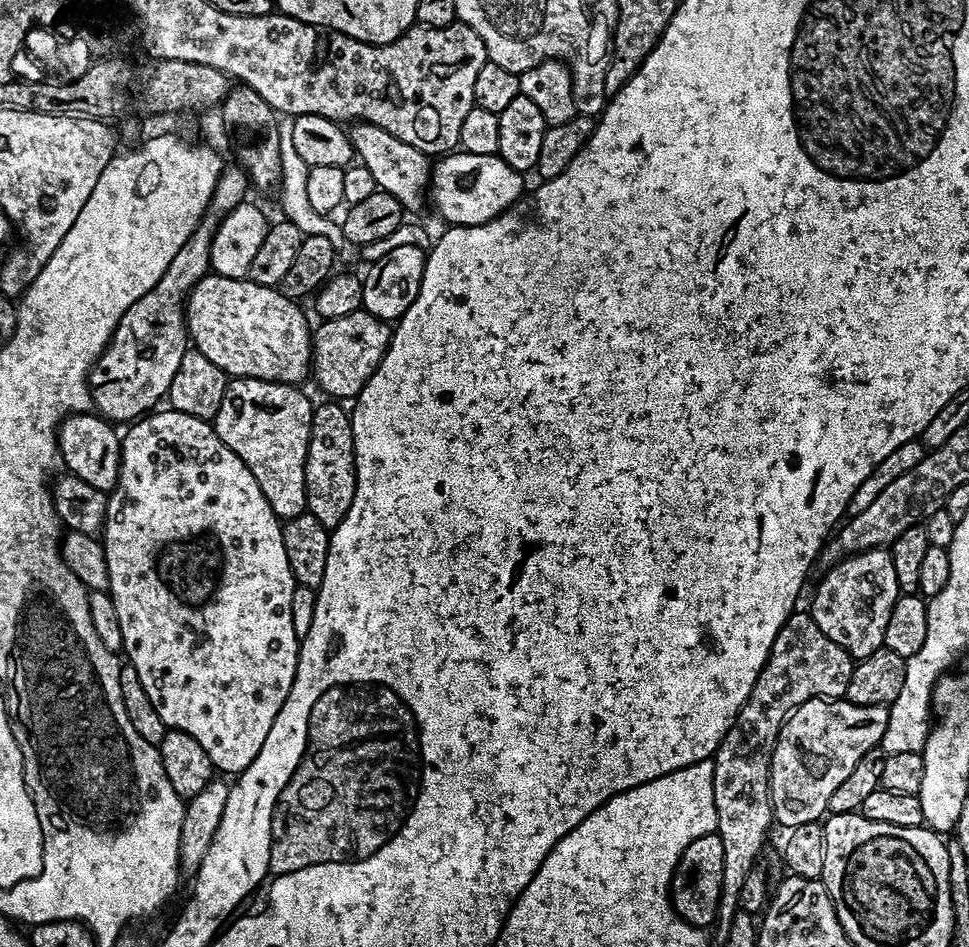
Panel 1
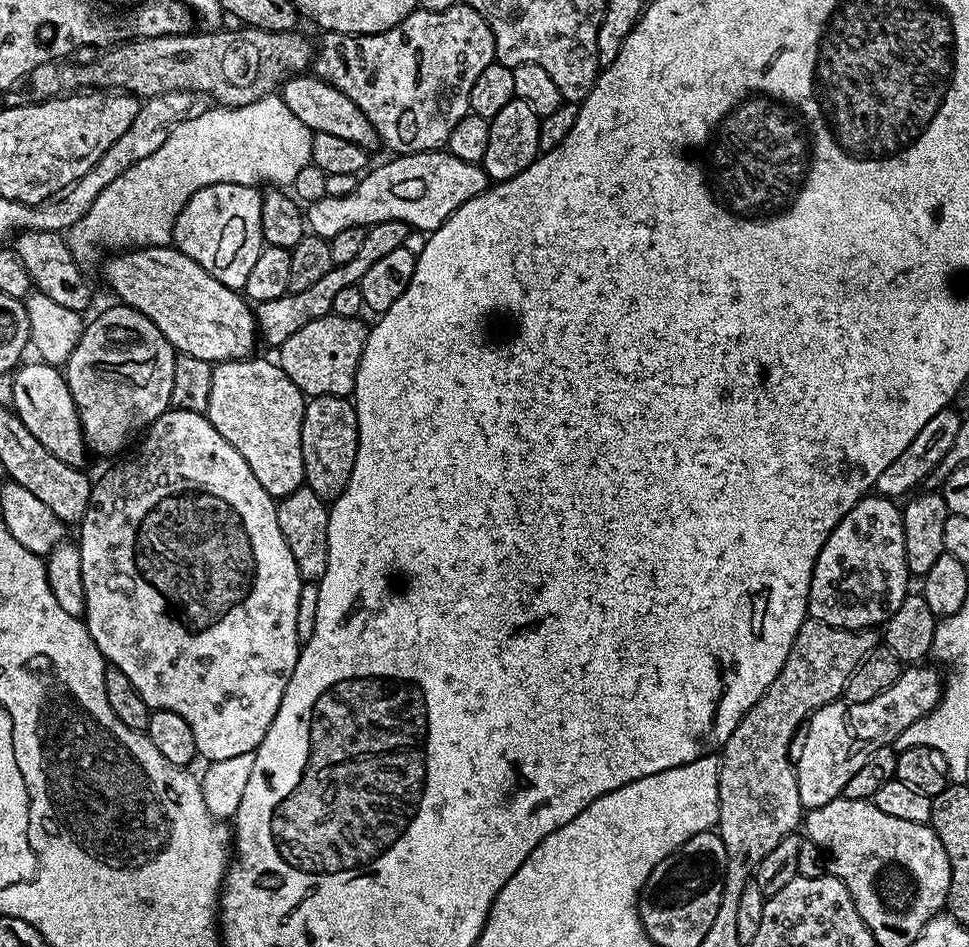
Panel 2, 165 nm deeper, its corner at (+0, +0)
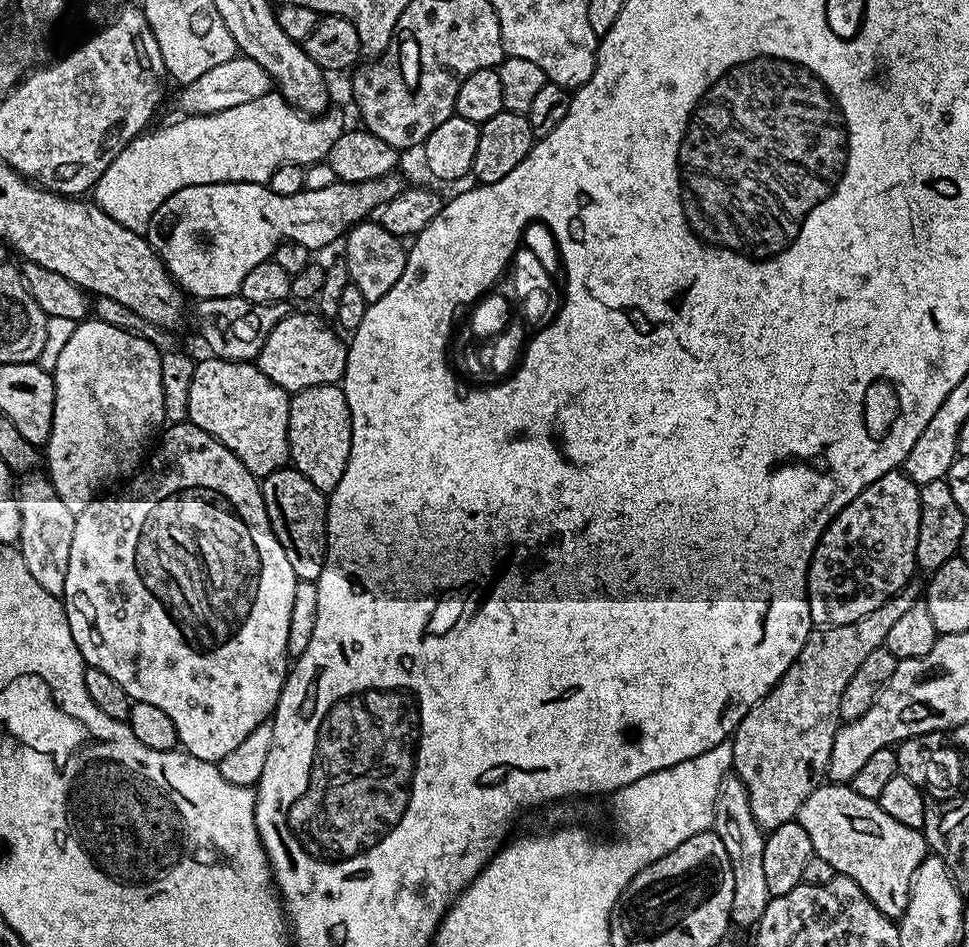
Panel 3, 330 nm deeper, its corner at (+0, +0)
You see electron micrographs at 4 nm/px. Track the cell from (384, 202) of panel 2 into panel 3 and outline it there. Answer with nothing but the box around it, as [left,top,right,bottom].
[146,174,402,300]

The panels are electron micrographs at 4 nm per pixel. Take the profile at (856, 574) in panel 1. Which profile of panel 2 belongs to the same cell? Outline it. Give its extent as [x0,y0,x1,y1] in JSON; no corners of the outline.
[808,494,910,632]

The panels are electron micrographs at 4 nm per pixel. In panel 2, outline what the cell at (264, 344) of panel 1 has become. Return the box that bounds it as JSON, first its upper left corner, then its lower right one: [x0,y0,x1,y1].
[104,246,258,362]

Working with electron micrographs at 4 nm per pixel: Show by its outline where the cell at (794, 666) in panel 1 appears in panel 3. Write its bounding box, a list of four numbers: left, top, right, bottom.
[730,582,922,833]

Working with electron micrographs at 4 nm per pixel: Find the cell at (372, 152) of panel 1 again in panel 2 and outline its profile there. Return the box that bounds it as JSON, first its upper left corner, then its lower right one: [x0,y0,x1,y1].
[282,74,381,150]

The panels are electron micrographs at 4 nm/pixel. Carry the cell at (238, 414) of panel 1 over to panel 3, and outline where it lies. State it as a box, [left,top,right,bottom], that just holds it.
[188,358,290,478]

